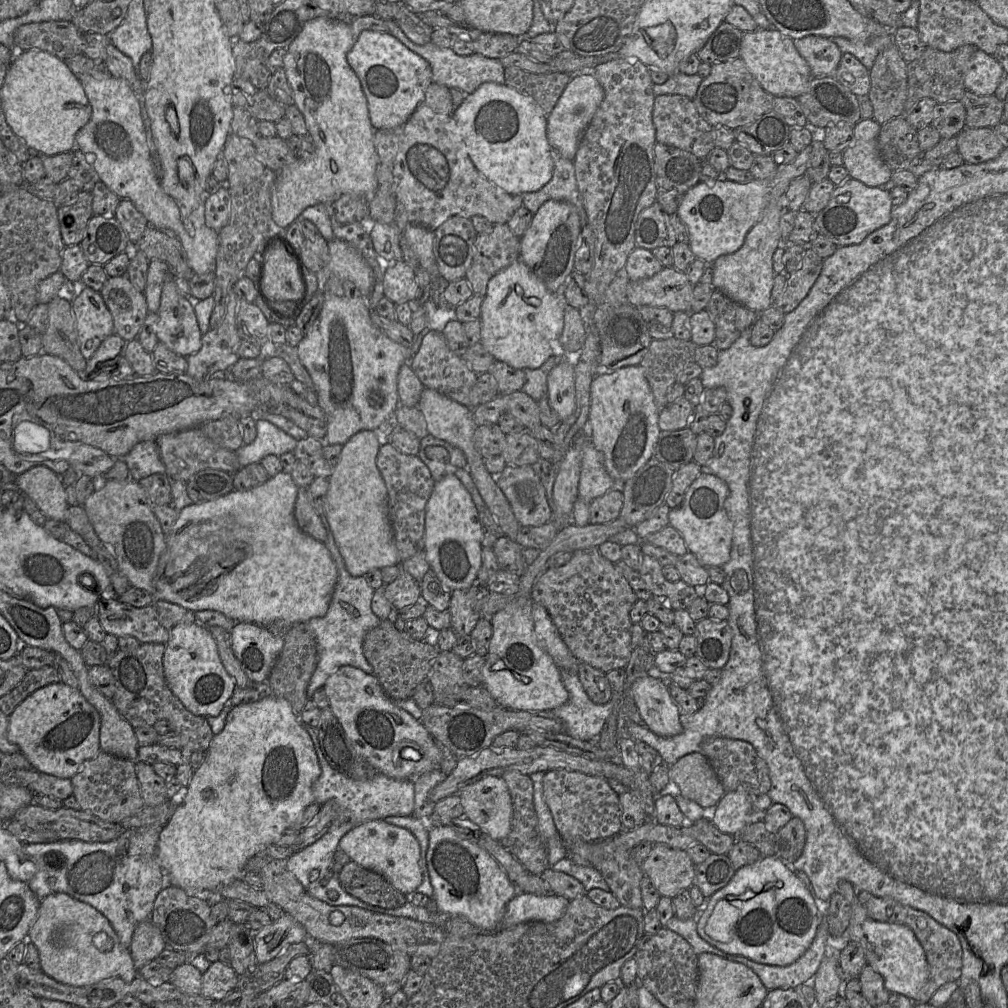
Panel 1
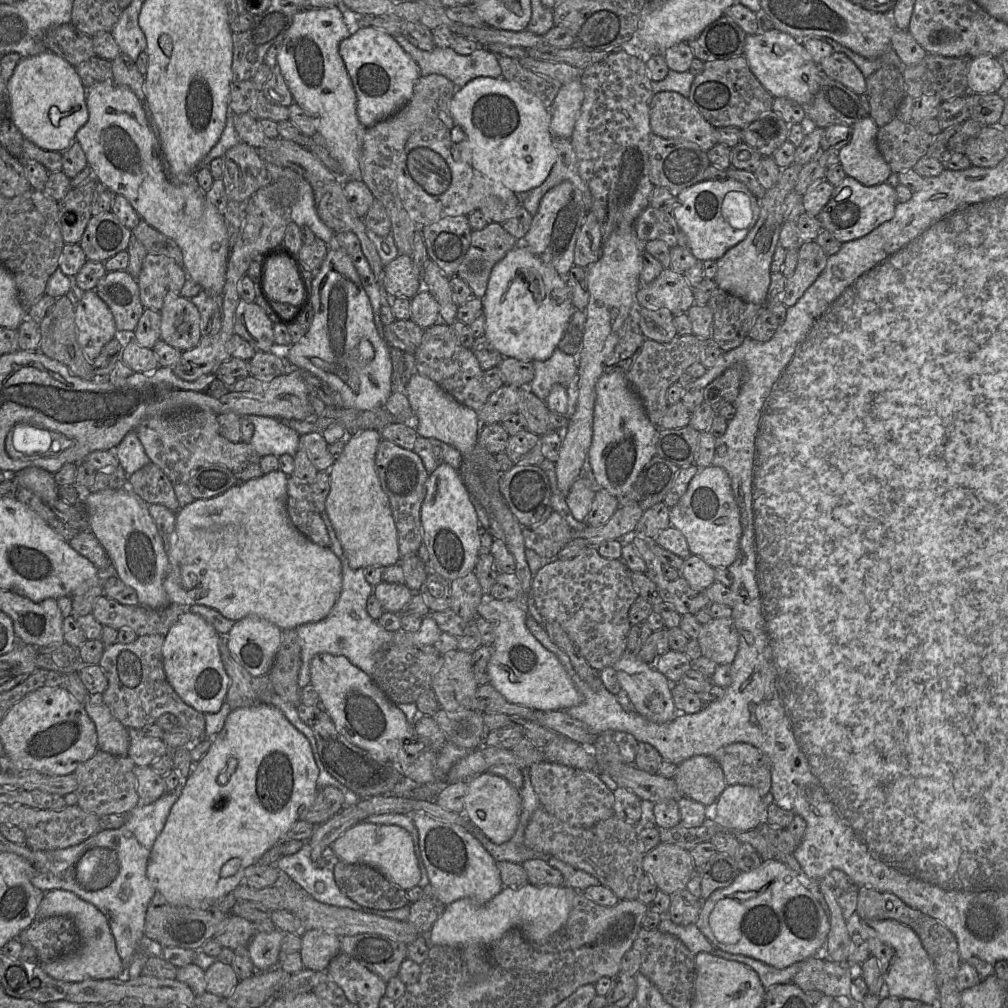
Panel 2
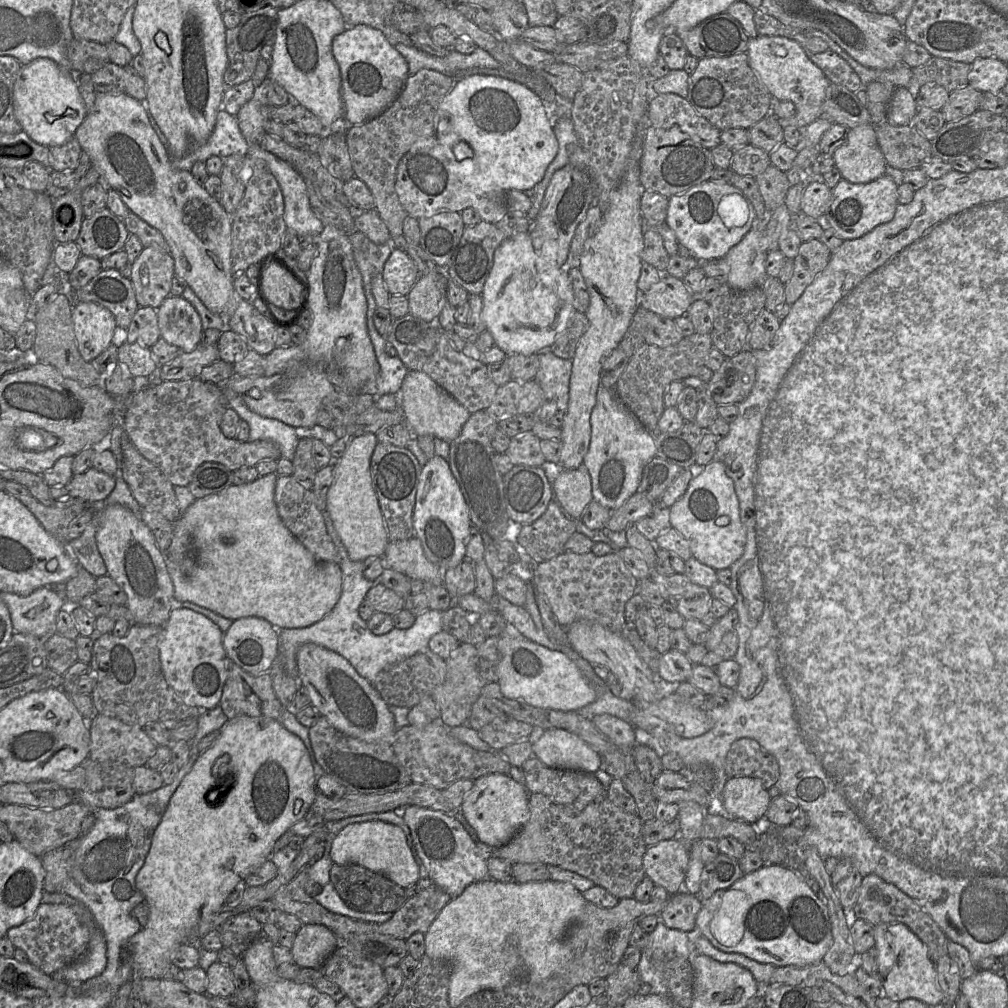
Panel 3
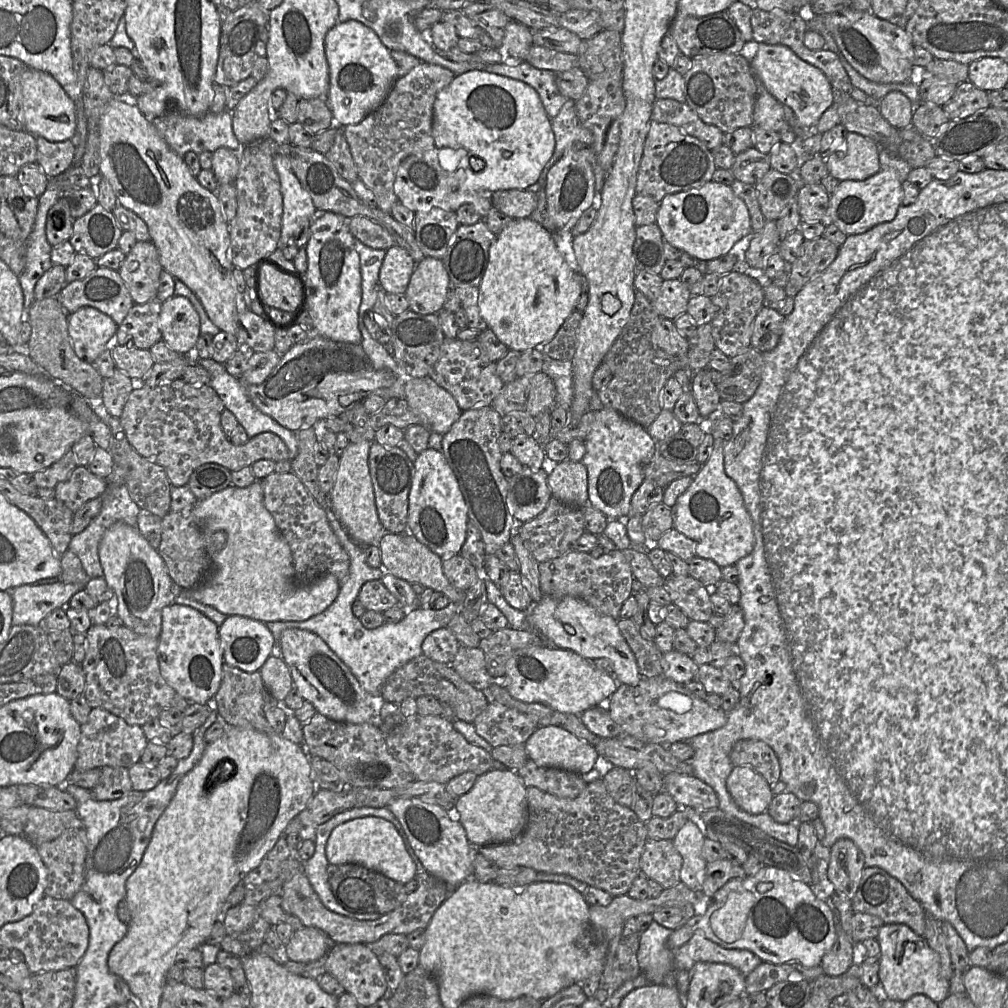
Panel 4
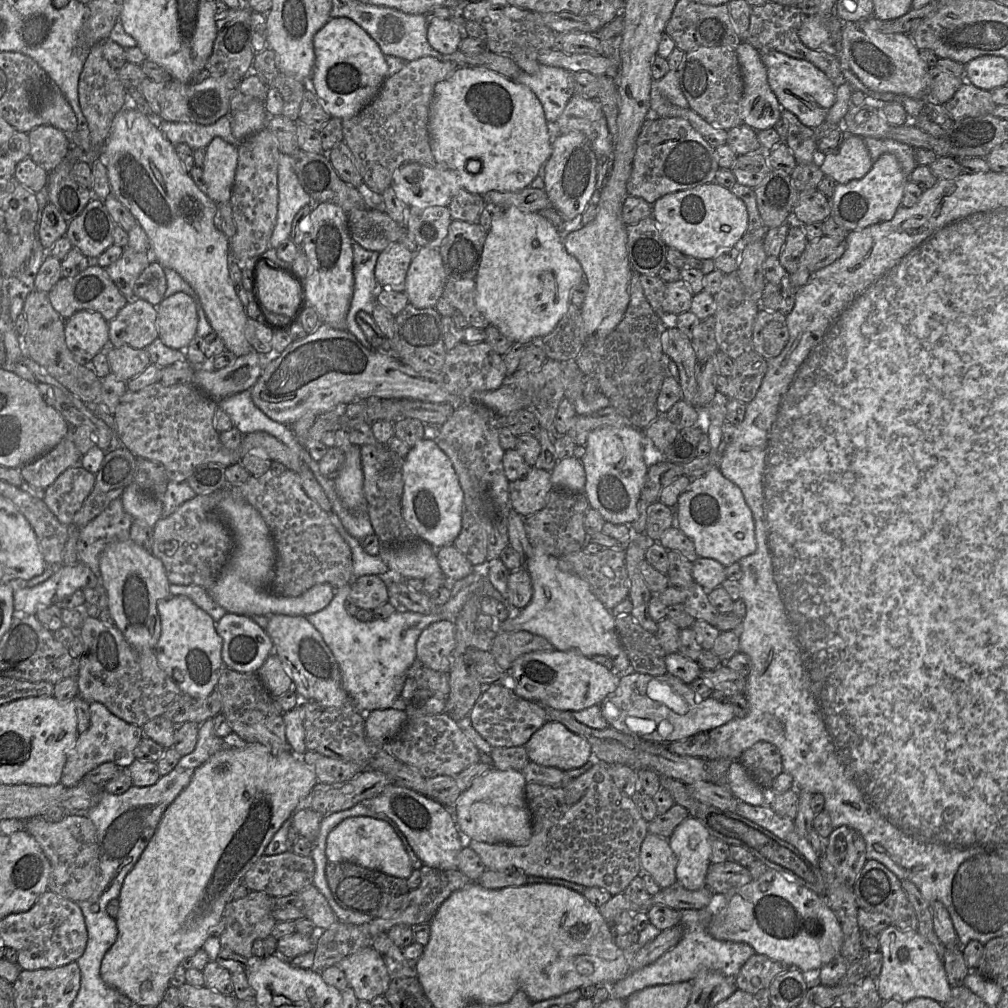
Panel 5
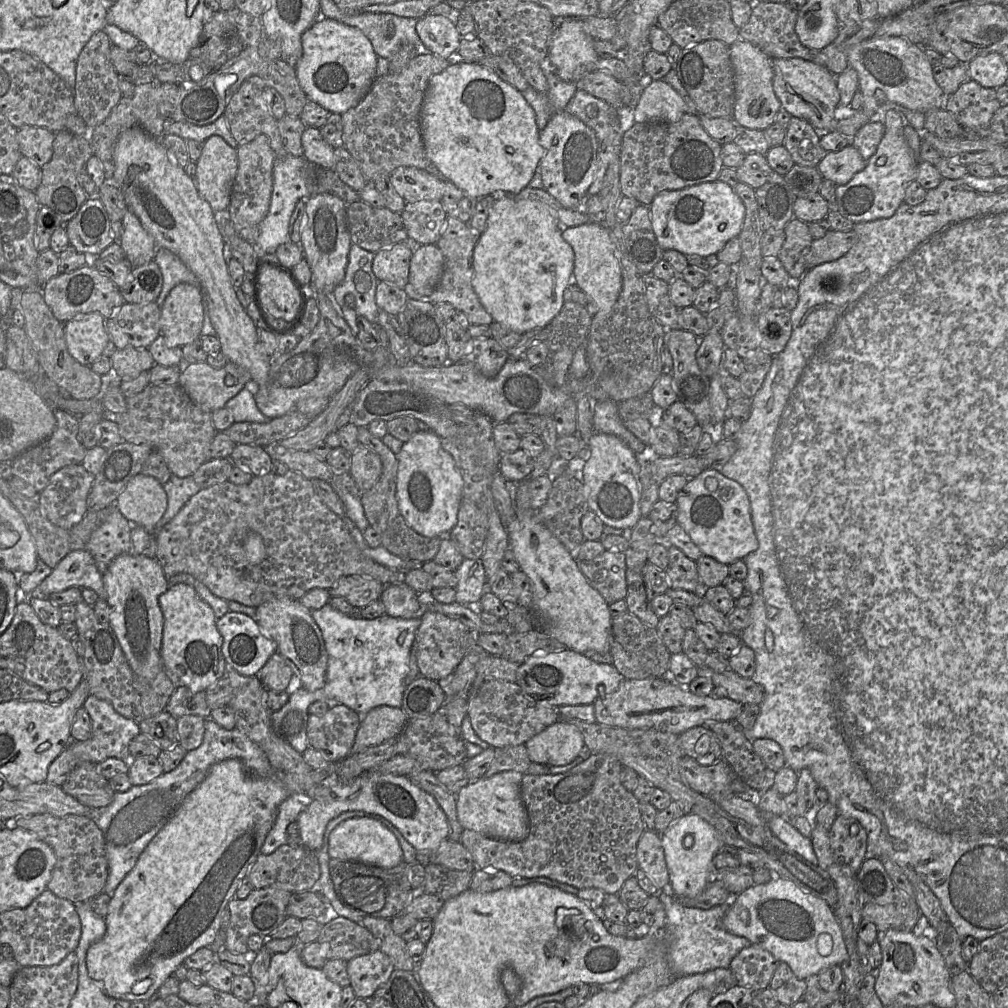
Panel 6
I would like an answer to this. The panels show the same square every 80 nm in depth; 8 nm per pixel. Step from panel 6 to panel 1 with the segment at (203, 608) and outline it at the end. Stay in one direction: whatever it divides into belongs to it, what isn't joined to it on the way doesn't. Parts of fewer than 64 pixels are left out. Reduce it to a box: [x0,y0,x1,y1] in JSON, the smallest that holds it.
[163,625,236,716]

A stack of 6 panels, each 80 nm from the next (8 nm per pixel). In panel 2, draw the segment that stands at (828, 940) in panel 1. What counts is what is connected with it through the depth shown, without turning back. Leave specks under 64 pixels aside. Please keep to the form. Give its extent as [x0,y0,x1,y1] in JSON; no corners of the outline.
[715,949,800,990]

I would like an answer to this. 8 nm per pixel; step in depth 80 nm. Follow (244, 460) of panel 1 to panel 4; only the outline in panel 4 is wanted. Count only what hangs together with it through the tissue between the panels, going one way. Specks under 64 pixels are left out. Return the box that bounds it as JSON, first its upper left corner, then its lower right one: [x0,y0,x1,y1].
[192,358,298,461]

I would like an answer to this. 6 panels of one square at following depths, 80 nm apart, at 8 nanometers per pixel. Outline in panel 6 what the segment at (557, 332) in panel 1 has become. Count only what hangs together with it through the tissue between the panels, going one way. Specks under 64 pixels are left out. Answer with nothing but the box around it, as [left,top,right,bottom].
[472,195,574,334]

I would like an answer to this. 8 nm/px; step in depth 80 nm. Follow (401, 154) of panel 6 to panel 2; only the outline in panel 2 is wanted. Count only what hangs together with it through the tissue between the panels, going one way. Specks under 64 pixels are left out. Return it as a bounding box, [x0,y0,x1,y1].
[360,74,458,256]

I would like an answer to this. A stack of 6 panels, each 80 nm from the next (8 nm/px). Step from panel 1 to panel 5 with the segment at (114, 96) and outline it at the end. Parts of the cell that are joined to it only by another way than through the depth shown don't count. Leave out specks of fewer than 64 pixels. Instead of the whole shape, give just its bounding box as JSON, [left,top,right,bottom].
[100,107,253,357]

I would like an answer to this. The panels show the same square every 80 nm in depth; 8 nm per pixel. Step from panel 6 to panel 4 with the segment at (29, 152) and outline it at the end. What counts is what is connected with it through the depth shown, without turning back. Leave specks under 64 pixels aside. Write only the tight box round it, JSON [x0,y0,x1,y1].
[36,137,75,178]

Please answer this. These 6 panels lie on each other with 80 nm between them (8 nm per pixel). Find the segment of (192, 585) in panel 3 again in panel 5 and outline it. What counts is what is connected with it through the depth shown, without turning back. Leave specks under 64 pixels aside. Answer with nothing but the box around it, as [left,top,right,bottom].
[206,495,335,616]

